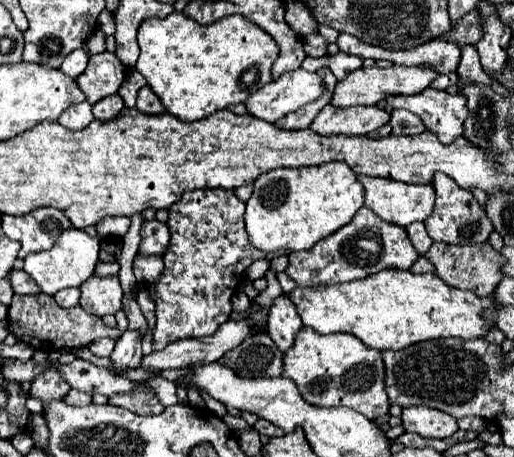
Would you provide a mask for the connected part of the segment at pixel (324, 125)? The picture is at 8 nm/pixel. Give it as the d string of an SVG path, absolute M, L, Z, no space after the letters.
M326 105L310 125L312 131L320 135L368 135L390 121L390 113L376 105L372 107L346 107L338 109Z

